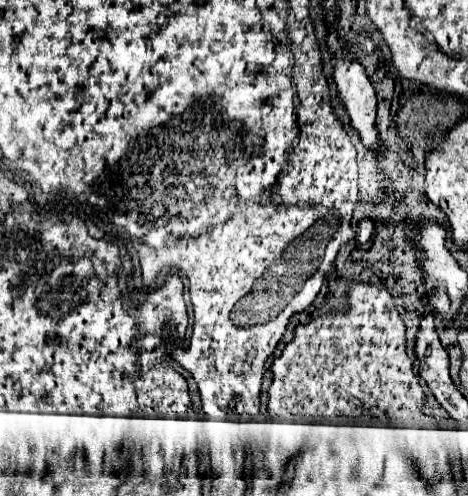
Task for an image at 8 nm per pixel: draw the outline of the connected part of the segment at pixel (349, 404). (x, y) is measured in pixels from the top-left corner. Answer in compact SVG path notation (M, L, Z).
M353 282L347 300L351 306L347 314L327 314L311 320L307 326L297 326L293 342L285 346L279 358L275 358L273 364L277 364L281 372L273 372L273 384L269 388L271 418L275 420L275 416L281 416L283 420L277 422L323 422L337 420L339 416L359 418L369 406L379 410L387 406L387 414L393 414L393 420L399 424L413 422L419 424L415 428L435 428L435 424L421 412L425 396L419 378L413 374L413 362L405 352L406 328L393 306L393 296L387 290Z

